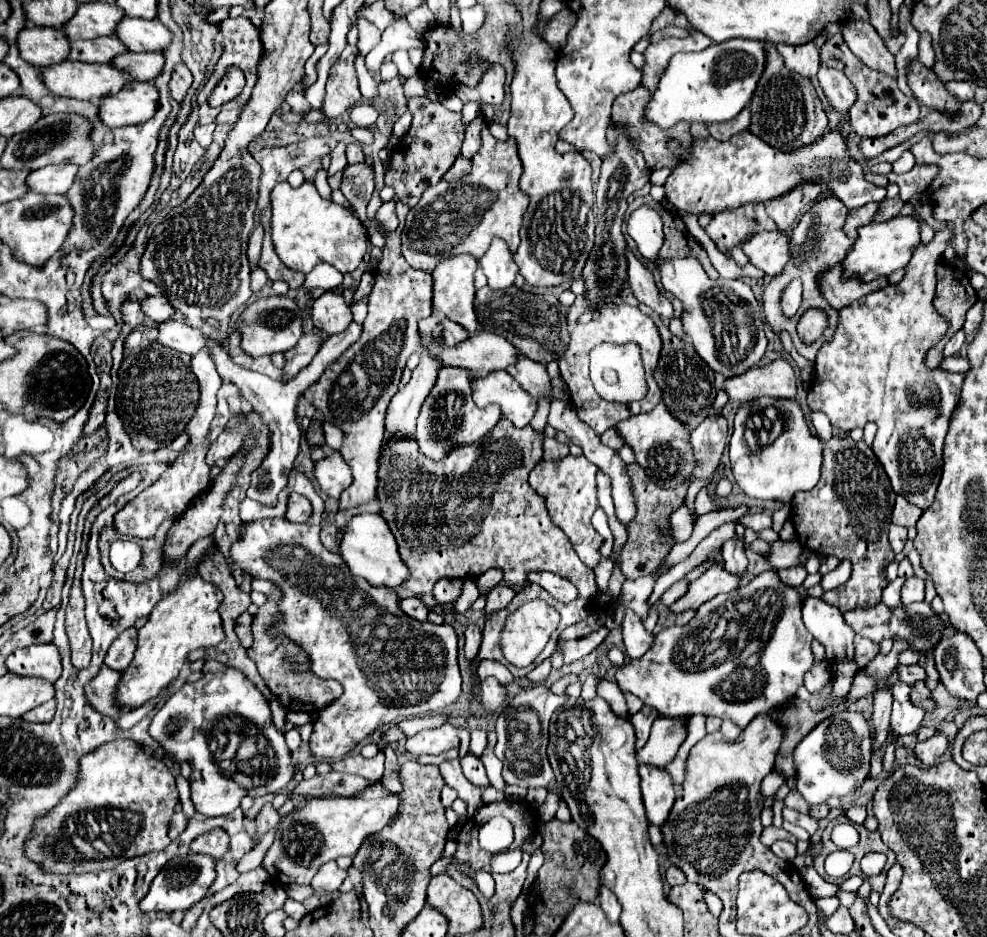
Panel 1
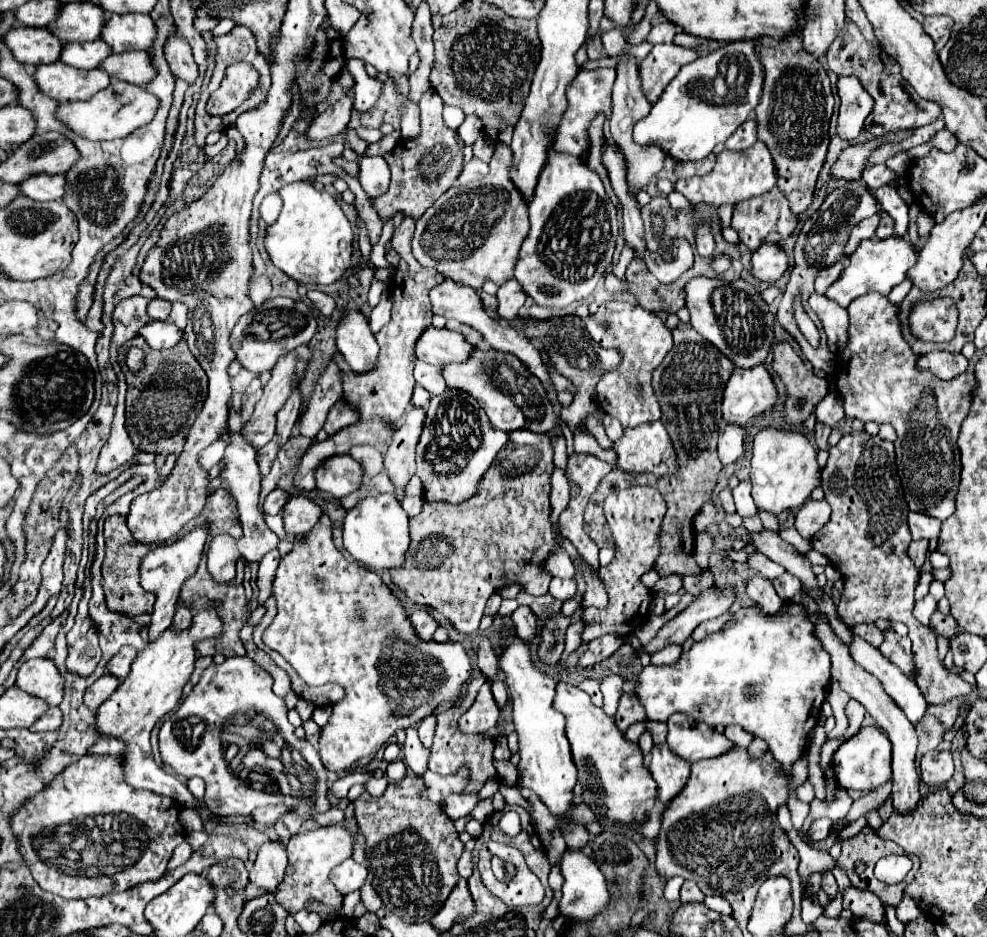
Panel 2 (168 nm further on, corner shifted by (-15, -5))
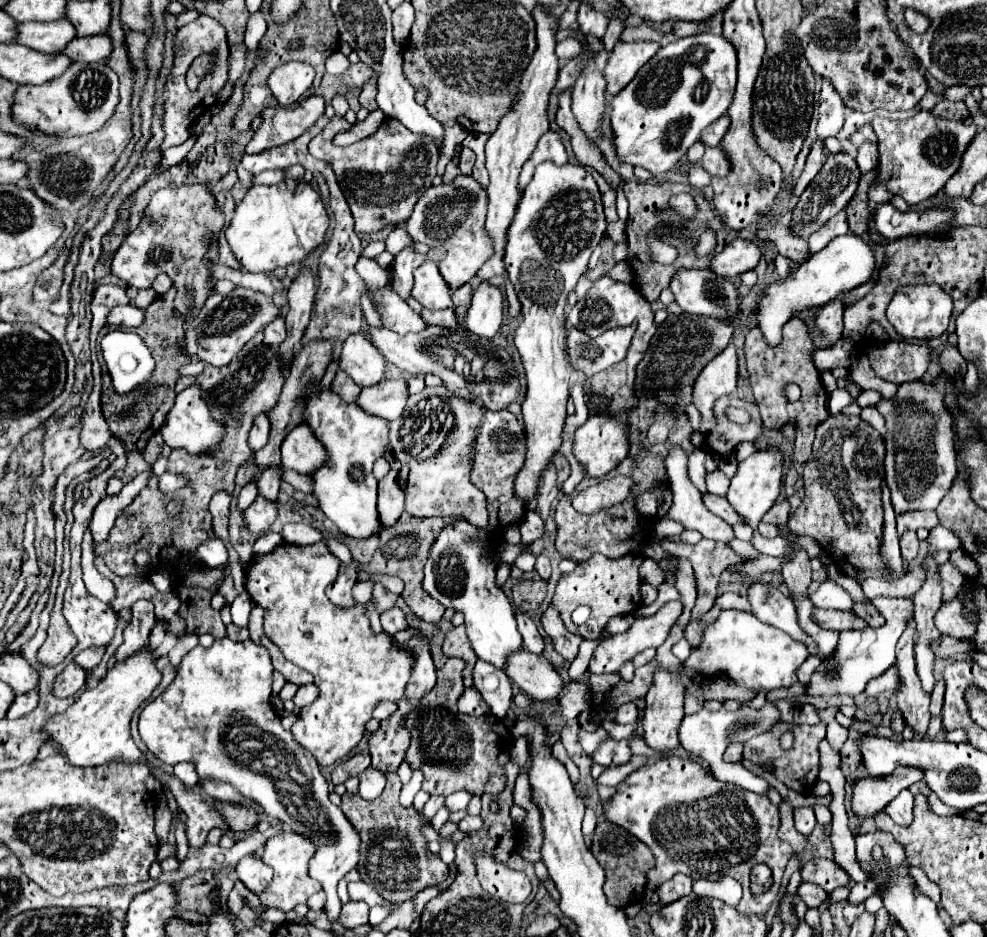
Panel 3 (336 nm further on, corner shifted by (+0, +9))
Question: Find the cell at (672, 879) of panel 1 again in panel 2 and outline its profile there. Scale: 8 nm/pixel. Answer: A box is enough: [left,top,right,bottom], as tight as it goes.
[681,880,705,904]

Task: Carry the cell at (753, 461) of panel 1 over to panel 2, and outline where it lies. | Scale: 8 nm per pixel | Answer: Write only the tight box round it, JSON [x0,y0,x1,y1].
[751,428,821,516]

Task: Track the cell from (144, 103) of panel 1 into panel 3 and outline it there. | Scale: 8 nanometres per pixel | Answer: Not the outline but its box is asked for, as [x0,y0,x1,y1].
[12,62,120,138]

